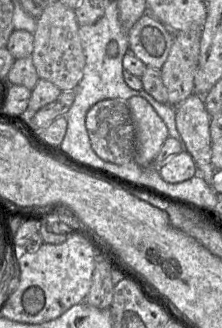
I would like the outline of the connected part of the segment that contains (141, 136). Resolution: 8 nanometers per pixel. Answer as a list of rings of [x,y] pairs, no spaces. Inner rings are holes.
[[[141,96],[126,101],[136,133],[135,162],[153,165],[163,143],[169,137],[165,122],[151,104]]]

